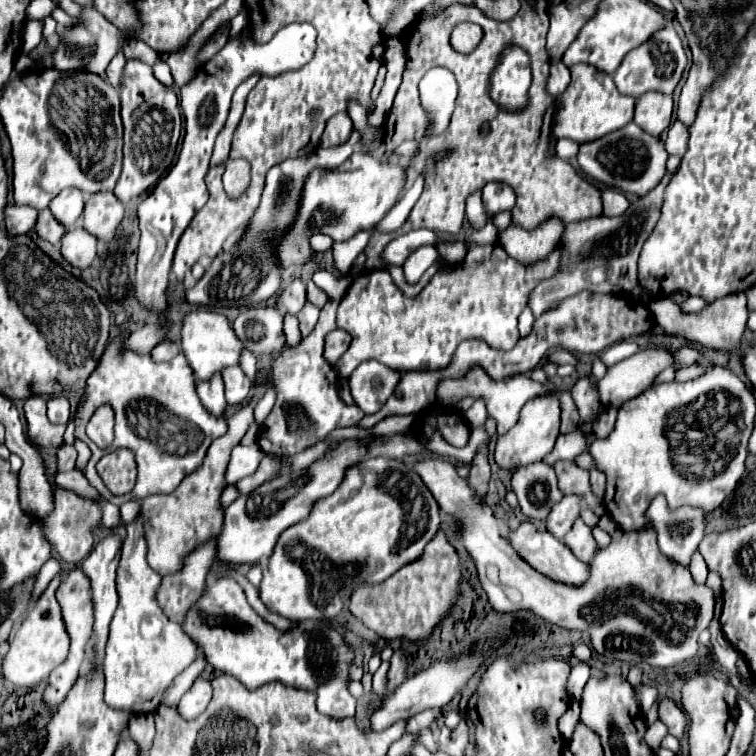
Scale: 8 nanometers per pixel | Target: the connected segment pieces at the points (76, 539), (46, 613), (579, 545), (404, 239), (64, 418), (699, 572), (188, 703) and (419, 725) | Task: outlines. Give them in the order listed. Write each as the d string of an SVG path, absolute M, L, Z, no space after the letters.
M53 487L53 511L41 517L45 539L53 553L67 565L79 565L93 549L93 529L101 525L101 505L95 499L85 499L71 489Z
M53 579L39 601L33 605L29 615L25 617L21 629L11 639L11 649L3 657L3 675L9 683L17 687L35 687L37 683L45 681L53 667L65 661L69 651L69 635L65 635L65 625L61 623L59 603L55 601L55 589L59 587L61 579Z
M577 519L577 523L573 525L573 529L567 533L565 537L567 547L573 551L573 555L585 563L591 561L591 557L597 551L597 541L593 539L591 527L587 527L581 519Z
M417 229L417 231L409 231L397 239L393 239L385 253L383 253L383 259L393 263L393 265L403 265L403 261L407 259L407 255L411 251L415 251L417 247L423 247L423 245L437 246L440 241L439 237L443 237L441 233L435 233L435 231L429 231L429 229Z
M59 395L59 397L51 397L47 401L47 409L49 409L49 421L51 423L67 423L71 417L71 405L69 399Z
M699 551L693 553L691 563L689 563L689 571L691 571L691 575L693 575L693 579L695 579L697 583L705 583L709 569L707 569L707 565L705 565L705 561L703 561L703 555L701 555Z
M197 679L191 689L181 697L181 703L179 703L179 715L181 719L189 721L189 719L195 719L197 715L201 715L207 707L211 699L211 683L207 679Z
M427 709L427 711L421 711L417 715L413 715L407 723L407 733L417 733L425 727L431 727L433 721L437 720L439 715L439 709Z

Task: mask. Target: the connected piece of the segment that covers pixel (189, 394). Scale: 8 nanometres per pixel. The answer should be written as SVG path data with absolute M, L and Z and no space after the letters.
M121 339L111 343L103 353L101 363L87 379L83 407L75 417L75 435L93 451L89 465L95 465L101 459L101 449L85 435L85 425L99 405L111 405L115 411L115 441L109 445L109 451L133 451L139 471L137 483L143 497L153 493L171 493L201 465L211 441L225 435L227 421L225 417L209 415L197 399L193 389L193 371L183 355L169 363L153 363L149 355L141 357L131 351L117 355L121 345Z

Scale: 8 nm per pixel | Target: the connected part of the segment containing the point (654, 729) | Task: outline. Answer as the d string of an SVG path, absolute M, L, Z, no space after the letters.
M653 723L648 726L647 731L644 735L644 741L655 751L661 744L663 738L667 735L667 727L663 723Z

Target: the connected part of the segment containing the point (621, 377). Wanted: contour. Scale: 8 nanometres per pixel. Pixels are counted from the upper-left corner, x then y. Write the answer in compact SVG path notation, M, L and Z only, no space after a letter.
M643 349L643 351L637 351L633 355L633 361L627 359L627 361L621 361L613 367L609 367L609 375L605 375L597 387L599 387L599 397L601 397L601 403L605 407L613 407L613 409L619 409L625 401L629 399L635 399L637 395L641 395L643 391L647 391L653 383L655 383L655 377L663 371L663 369L681 369L681 365L677 363L677 359L673 357L673 353L669 349Z

